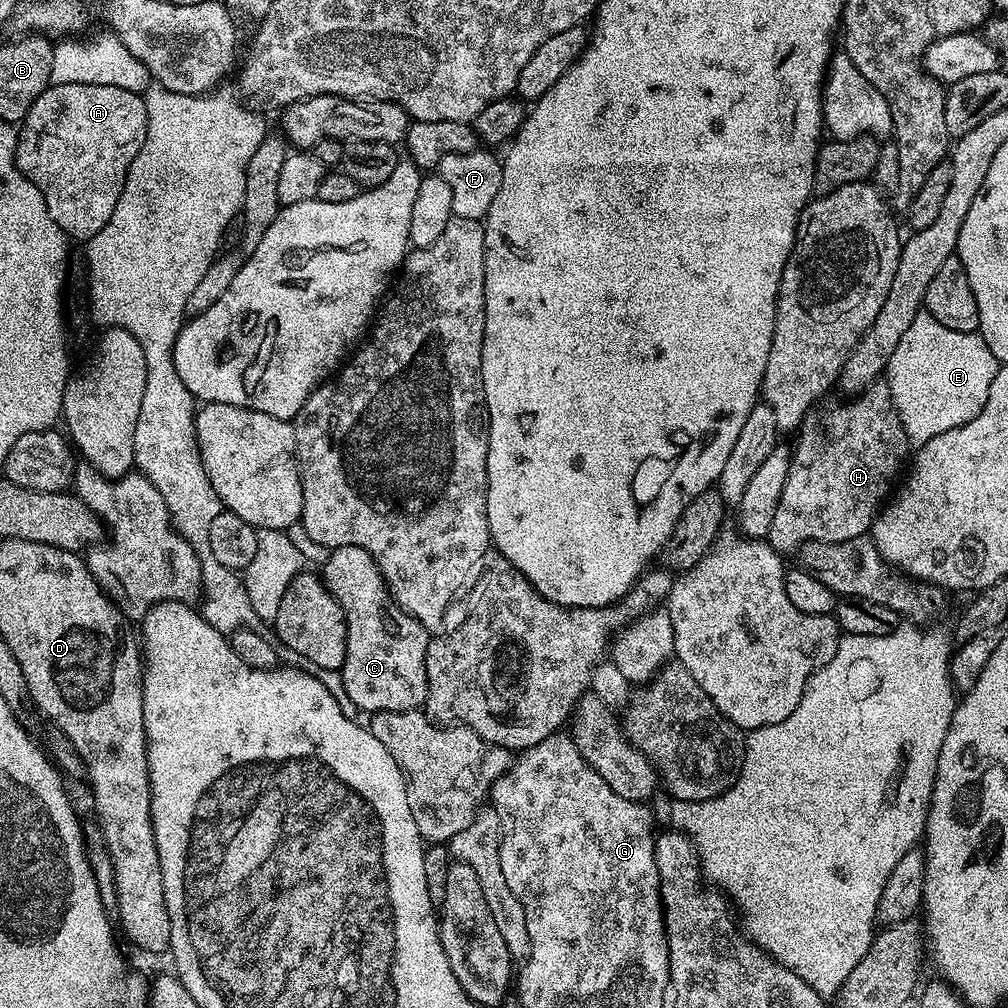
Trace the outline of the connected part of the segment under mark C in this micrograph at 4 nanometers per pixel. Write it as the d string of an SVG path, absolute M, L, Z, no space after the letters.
M342 546L341 548L333 548L328 553L328 560L322 564L322 579L332 597L342 606L344 617L346 618L346 658L344 659L344 667L340 669L338 675L345 686L345 694L347 703L352 703L354 707L361 708L367 714L375 714L377 712L410 712L419 709L423 705L426 698L426 690L428 683L426 682L426 650L428 649L428 641L430 633L425 630L419 622L412 616L406 615L404 611L396 604L390 602L388 589L384 586L384 579L378 570L378 566L374 562L374 558L366 550L362 550L362 546Z

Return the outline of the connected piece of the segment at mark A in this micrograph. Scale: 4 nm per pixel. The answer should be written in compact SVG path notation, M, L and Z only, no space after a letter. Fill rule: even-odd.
M82 82L51 83L34 106L30 106L19 125L16 165L30 182L34 182L34 186L38 186L42 198L46 198L50 218L58 222L64 235L73 241L87 242L106 226L106 222L110 222L126 174L134 158L138 158L138 150L142 150L142 142L146 142L146 102L141 93L121 90L118 86L94 86Z

